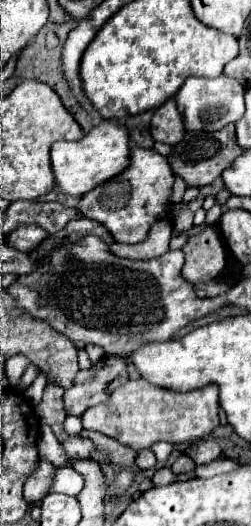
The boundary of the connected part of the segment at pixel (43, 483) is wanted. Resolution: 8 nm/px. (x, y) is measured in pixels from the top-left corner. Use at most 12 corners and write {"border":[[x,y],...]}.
{"border":[[40,461],[24,485],[30,505],[50,493],[56,467]]}

